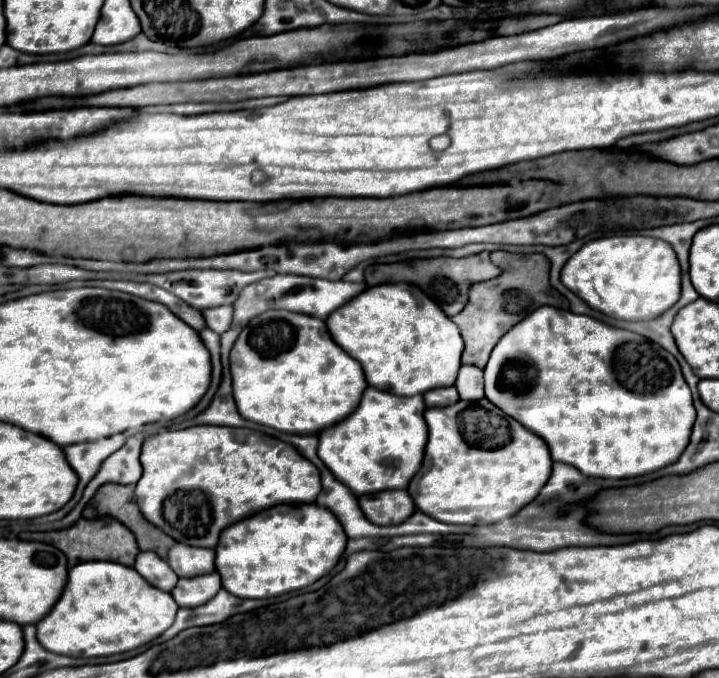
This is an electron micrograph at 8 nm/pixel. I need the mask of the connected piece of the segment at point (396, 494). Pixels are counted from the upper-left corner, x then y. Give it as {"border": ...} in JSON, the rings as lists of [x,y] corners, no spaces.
{"border":[[[388,490],[372,496],[360,496],[360,508],[372,524],[392,526],[406,522],[416,506],[406,490]]]}

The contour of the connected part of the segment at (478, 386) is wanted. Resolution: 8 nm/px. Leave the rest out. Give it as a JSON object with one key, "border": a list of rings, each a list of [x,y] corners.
{"border":[[[462,366],[454,386],[456,386],[462,400],[480,400],[480,398],[484,398],[482,370],[476,368],[476,366]]]}

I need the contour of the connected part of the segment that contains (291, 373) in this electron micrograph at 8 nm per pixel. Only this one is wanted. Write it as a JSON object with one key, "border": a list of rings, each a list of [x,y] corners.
{"border":[[[268,310],[260,316],[256,316],[238,336],[232,352],[230,352],[230,372],[232,372],[232,388],[234,388],[234,400],[236,400],[236,406],[238,406],[238,412],[246,418],[246,420],[252,420],[256,424],[262,424],[262,426],[270,426],[270,428],[276,428],[280,432],[290,432],[290,434],[320,434],[324,428],[332,426],[332,424],[338,424],[340,420],[344,420],[344,416],[350,416],[350,412],[356,410],[356,404],[360,402],[360,396],[364,392],[364,388],[368,388],[366,384],[366,378],[364,378],[364,372],[360,368],[360,364],[350,358],[330,336],[328,328],[326,328],[326,322],[324,320],[318,320],[318,318],[312,318],[312,316],[306,316],[306,314],[294,314],[294,312],[286,312],[286,310]]]}

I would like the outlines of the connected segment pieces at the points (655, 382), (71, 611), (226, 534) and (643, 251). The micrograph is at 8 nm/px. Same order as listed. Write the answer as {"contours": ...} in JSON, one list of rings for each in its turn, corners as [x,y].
{"contours":[[[[540,306],[502,336],[484,368],[484,380],[486,398],[524,428],[536,432],[548,444],[552,460],[572,464],[582,474],[596,478],[636,478],[674,464],[688,446],[696,420],[680,364],[660,344],[552,306]]],[[[80,562],[68,574],[68,584],[52,612],[36,624],[44,648],[64,656],[100,658],[140,648],[166,632],[178,606],[172,594],[150,586],[134,568],[118,562]]],[[[280,504],[268,510],[262,510],[250,518],[244,518],[232,526],[228,526],[220,534],[220,542],[216,546],[216,572],[222,578],[222,586],[228,588],[234,596],[240,598],[274,598],[286,592],[302,590],[316,580],[324,578],[338,564],[340,556],[346,548],[346,534],[340,528],[340,522],[326,508],[318,508],[316,504],[300,504],[288,506]]],[[[606,236],[590,240],[564,264],[562,280],[590,308],[618,320],[652,320],[672,308],[680,298],[680,264],[672,246],[646,236]]]]}

